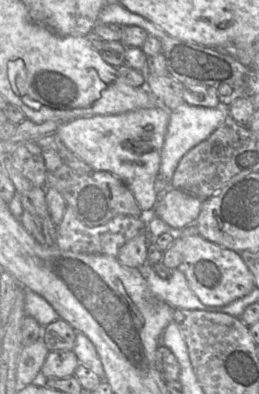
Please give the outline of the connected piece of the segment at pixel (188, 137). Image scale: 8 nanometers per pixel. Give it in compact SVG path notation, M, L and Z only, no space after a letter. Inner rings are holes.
M184 102L170 112L168 128L161 150L159 175L171 182L181 158L193 147L206 140L225 121L228 115L228 110L225 110L225 107L228 106L221 105L221 103L216 108L209 108L192 106Z

